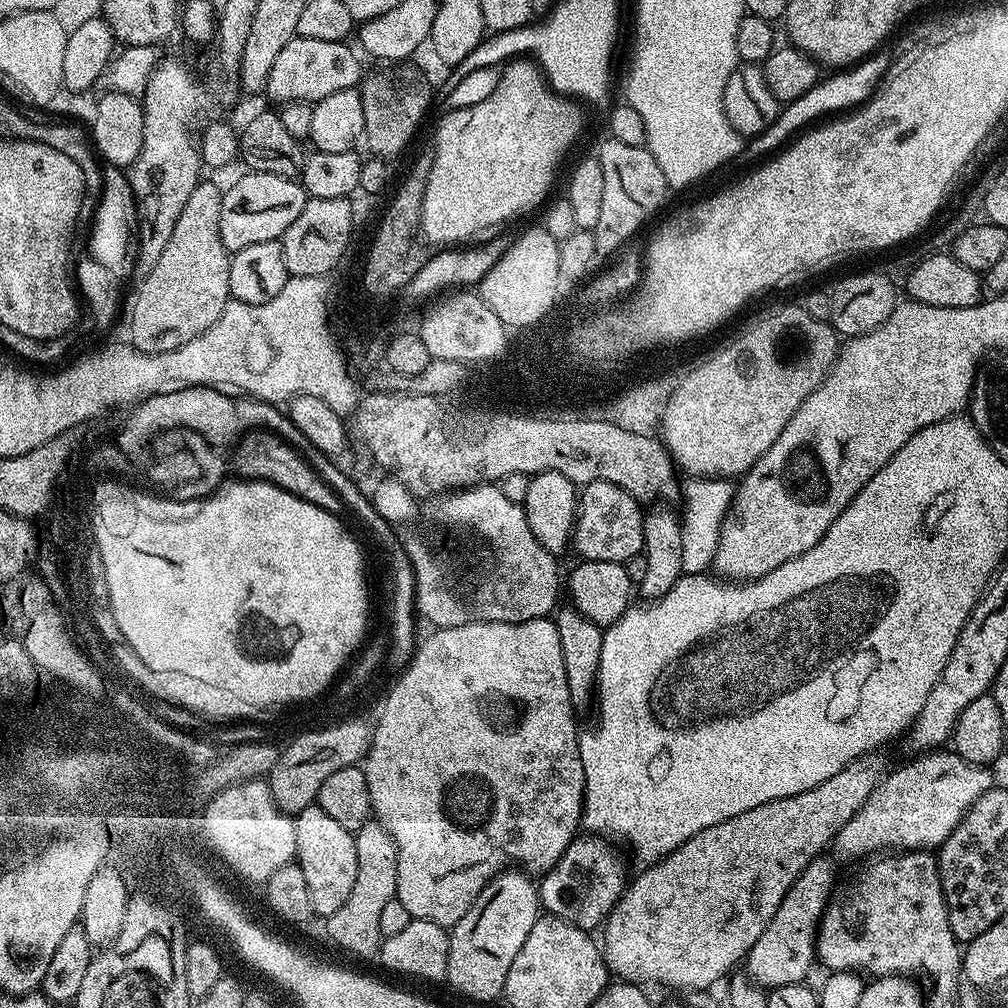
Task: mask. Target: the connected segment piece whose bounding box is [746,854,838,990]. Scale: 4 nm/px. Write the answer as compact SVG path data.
M828 854L815 856L810 866L806 866L802 874L798 874L790 890L786 890L774 918L770 918L766 930L762 930L758 942L754 942L754 946L748 952L747 975L765 990L805 983L809 979L807 976L812 963L814 965L817 963L816 932L820 928L820 919L824 916L828 899L832 897L838 883L835 864L837 861L829 856Z

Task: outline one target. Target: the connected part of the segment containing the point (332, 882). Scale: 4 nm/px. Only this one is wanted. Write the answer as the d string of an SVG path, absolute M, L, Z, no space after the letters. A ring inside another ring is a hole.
M319 806L303 808L295 822L298 865L302 874L306 874L312 910L317 917L327 918L339 910L342 902L350 898L350 890L354 890L354 878L358 874L356 838L353 833L338 826L338 822L334 822L334 818L330 818L330 814Z

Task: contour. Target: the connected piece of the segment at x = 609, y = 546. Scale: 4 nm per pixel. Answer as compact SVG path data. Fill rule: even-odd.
M601 479L590 482L583 485L578 496L574 548L585 560L624 564L643 553L644 518L641 501L635 500L626 490Z

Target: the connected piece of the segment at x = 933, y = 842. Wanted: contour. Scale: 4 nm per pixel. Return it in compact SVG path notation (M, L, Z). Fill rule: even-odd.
M933 750L916 759L893 772L891 769L870 794L862 810L842 826L834 841L837 857L859 861L889 850L937 849L956 829L978 797L996 782L991 769L968 763L952 750Z

